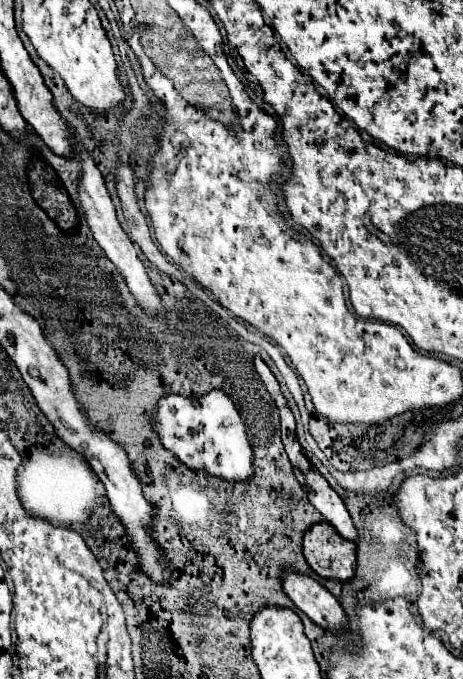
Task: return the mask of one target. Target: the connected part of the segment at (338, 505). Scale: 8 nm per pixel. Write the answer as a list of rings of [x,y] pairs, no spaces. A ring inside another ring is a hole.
[[[255,356],[255,370],[259,372],[259,376],[261,376],[261,380],[263,380],[267,392],[271,394],[271,398],[275,400],[275,404],[277,404],[277,408],[279,408],[279,416],[281,416],[281,440],[283,440],[283,444],[285,444],[285,450],[287,450],[287,454],[289,454],[289,460],[291,460],[291,464],[293,464],[293,472],[295,472],[295,476],[297,476],[297,480],[299,480],[299,484],[301,484],[303,490],[307,492],[311,504],[323,514],[325,522],[329,522],[343,538],[347,538],[347,540],[351,540],[351,542],[357,542],[357,528],[355,528],[355,524],[353,524],[353,520],[351,520],[351,516],[349,516],[349,512],[347,512],[343,500],[341,500],[339,494],[327,484],[327,480],[319,474],[319,470],[309,462],[309,458],[305,456],[305,452],[303,452],[303,448],[301,448],[301,444],[299,444],[299,440],[297,440],[297,436],[295,436],[295,418],[293,418],[293,412],[291,412],[289,406],[287,406],[285,396],[281,394],[281,388],[279,388],[277,378],[273,376],[273,372],[269,370],[269,366],[267,366],[259,356]]]

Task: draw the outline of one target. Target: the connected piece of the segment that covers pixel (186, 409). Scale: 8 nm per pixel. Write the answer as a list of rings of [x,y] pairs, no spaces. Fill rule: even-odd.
[[[221,390],[209,392],[197,398],[197,402],[173,394],[161,398],[155,412],[155,430],[163,446],[195,472],[205,470],[209,476],[229,482],[245,482],[253,478],[253,448],[247,440],[245,424],[229,396]]]

